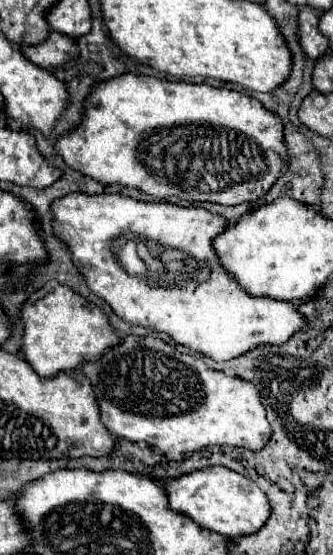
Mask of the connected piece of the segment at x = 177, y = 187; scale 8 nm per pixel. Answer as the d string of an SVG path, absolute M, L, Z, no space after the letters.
M131 72L93 86L81 126L61 136L55 148L69 168L101 184L133 186L161 200L177 196L187 202L217 202L225 206L253 202L265 196L287 170L289 160L281 118L265 110L255 98L209 84L171 82L155 76L135 76Z

